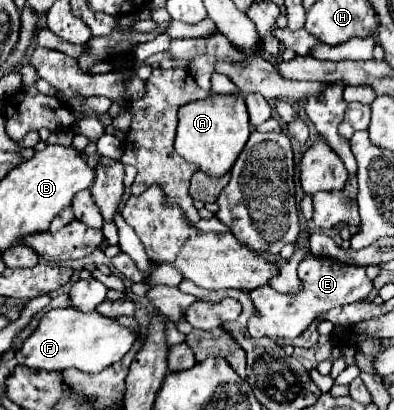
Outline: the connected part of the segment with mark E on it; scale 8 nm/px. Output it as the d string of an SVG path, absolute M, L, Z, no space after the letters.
M307 255L299 263L297 273L303 283L303 289L299 293L279 293L271 287L259 287L249 293L253 307L255 307L255 315L251 315L251 319L247 323L251 337L269 337L273 341L295 339L321 313L325 313L333 307L361 301L373 289L373 283L371 283L371 279L367 279L363 267L347 267L345 263L333 263L333 259L321 259L315 255Z

